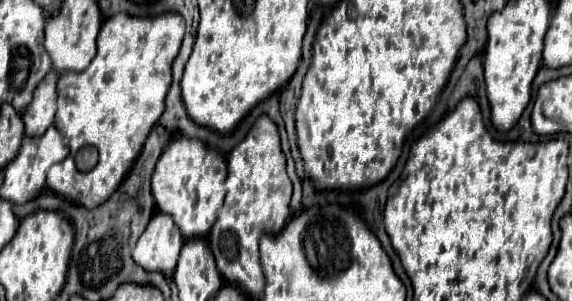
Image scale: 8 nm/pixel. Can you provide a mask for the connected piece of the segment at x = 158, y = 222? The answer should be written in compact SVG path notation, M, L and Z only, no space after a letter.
M157 212L149 220L137 246L133 248L133 260L149 272L159 270L167 278L171 278L183 242L185 240L179 228L175 228L171 216Z

